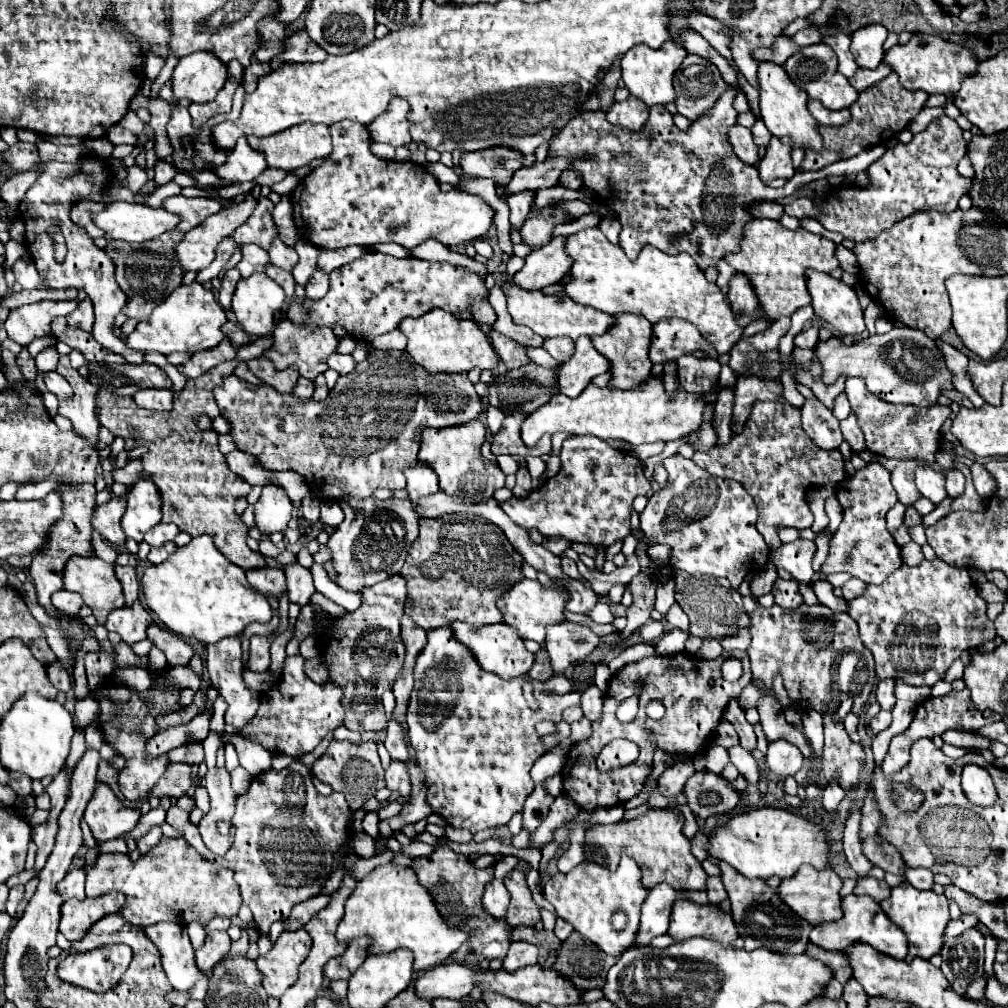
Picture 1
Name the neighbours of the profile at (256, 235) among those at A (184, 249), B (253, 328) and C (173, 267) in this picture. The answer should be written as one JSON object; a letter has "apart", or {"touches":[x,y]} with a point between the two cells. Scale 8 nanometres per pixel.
{"A":{"touches":[247,218]},"B":"apart","C":"apart"}

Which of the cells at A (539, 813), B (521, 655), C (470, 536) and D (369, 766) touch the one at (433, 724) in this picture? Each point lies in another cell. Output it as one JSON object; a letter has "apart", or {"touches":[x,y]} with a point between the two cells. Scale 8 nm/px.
{"A":{"touches":[526,798]},"B":{"touches":[478,661]},"C":{"touches":[437,627]},"D":"apart"}

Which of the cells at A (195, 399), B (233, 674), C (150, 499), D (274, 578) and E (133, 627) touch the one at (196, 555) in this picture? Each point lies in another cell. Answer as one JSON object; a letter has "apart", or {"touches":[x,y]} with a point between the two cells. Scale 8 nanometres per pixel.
{"A":{"touches":[219,550]},"B":{"touches":[221,639]},"C":"apart","D":{"touches":[253,587]},"E":{"touches":[144,604]}}

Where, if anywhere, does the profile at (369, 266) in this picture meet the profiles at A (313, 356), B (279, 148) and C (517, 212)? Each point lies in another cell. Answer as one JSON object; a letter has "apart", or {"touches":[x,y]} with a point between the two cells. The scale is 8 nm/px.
{"A":{"touches":[307,324]},"B":"apart","C":"apart"}

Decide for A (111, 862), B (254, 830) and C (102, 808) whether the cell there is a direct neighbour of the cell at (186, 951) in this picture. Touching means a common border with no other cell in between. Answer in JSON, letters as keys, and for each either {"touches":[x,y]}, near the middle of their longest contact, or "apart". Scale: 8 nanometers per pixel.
{"A":{"touches":[166,921]},"B":"apart","C":"apart"}

